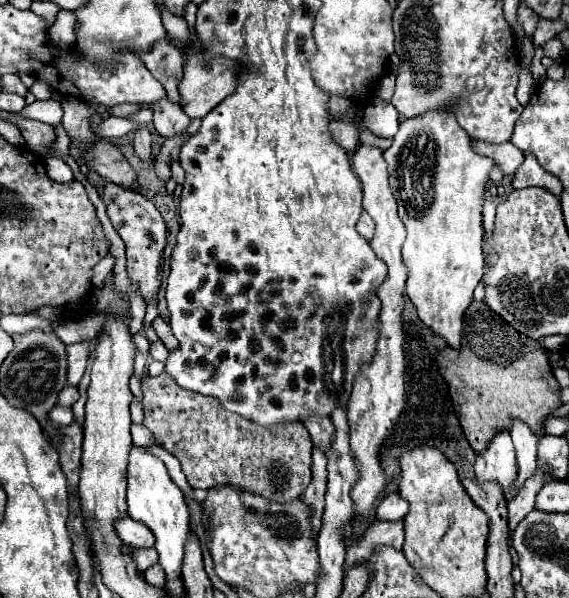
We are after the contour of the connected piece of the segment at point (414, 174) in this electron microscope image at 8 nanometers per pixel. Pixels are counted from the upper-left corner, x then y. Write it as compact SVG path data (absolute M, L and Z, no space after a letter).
M427 112L423 116L405 120L399 124L399 132L393 138L389 150L385 150L385 160L389 164L389 184L391 192L399 204L399 218L407 228L407 238L401 250L403 262L407 266L407 296L417 308L421 322L431 328L437 336L459 350L463 316L473 302L473 290L479 284L485 268L483 256L483 192L487 184L489 170L495 162L487 156L479 156L471 148L471 138L463 128L459 128L455 116L447 112Z

